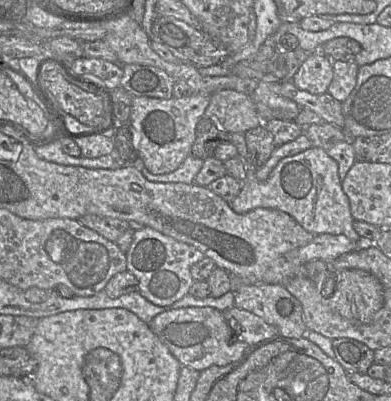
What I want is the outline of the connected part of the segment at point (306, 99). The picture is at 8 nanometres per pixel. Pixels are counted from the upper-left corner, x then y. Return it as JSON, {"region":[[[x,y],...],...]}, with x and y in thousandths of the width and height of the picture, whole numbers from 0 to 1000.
{"region":[[[749,204],[716,209],[716,237],[752,252],[767,269],[785,269],[821,292],[826,304],[847,307],[867,319],[880,319],[880,289],[875,257],[854,247],[836,229],[801,237],[767,224]]]}

